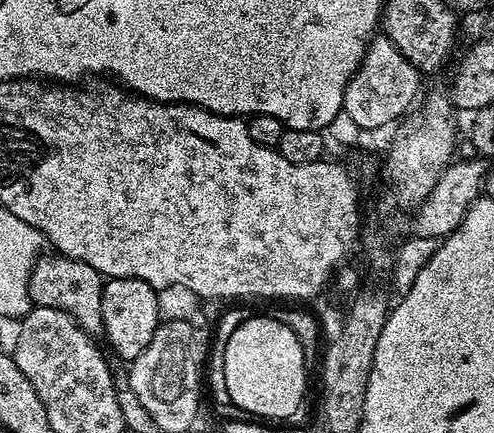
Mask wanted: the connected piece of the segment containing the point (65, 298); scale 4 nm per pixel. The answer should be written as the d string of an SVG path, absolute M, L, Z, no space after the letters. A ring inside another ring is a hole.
M42 255L32 268L28 290L32 296L33 306L45 305L58 311L66 311L88 333L100 335L104 332L102 323L102 291L105 278L90 263L76 261L72 257L59 255Z

